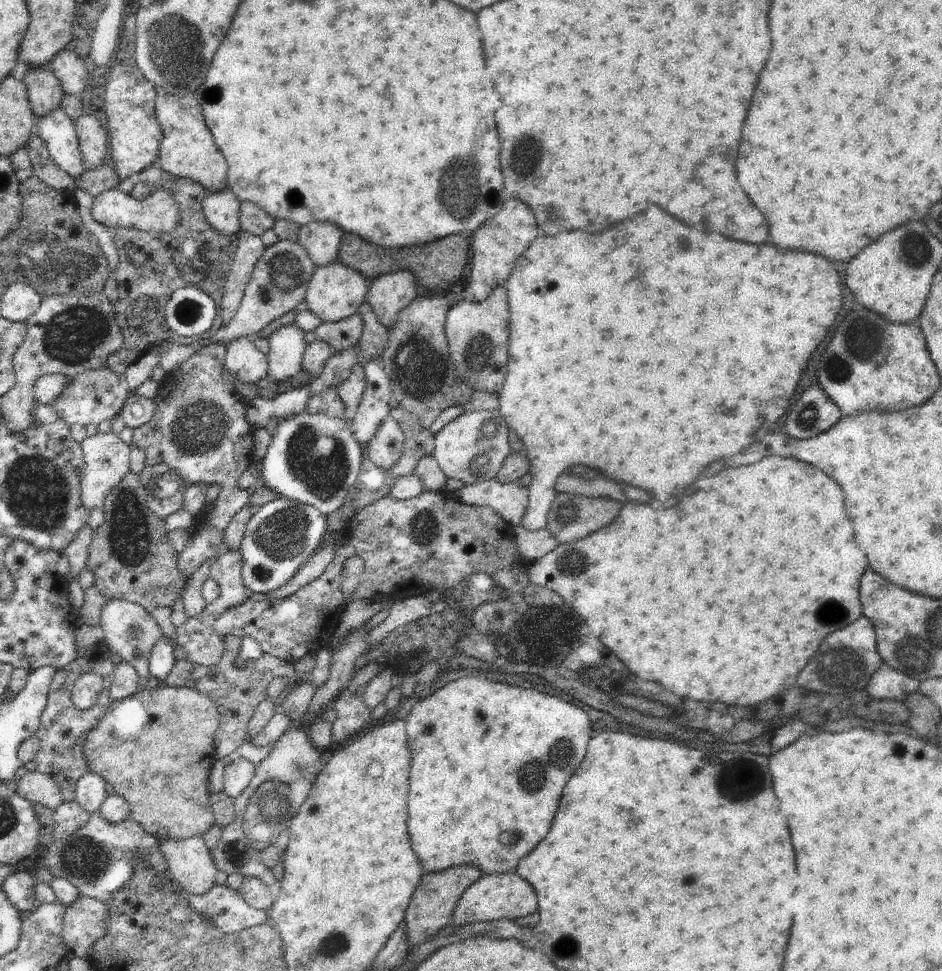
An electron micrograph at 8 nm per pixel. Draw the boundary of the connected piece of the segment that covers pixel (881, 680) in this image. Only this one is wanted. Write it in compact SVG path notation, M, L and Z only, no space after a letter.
M886 663L872 675L865 691L870 698L876 700L899 700L905 702L908 695L919 690L922 682L909 675L895 671Z

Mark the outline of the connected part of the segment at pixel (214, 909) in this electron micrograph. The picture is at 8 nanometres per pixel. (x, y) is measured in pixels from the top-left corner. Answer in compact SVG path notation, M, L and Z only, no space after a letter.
M214 884L208 894L194 896L183 889L178 894L188 900L190 910L212 918L222 932L234 933L267 922L267 912L249 906L242 894L225 884Z

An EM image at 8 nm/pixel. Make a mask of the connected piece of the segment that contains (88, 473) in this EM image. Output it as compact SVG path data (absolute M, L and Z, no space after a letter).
M97 431L93 436L86 436L80 443L82 448L82 469L80 474L80 500L86 509L100 508L103 509L106 496L120 484L120 480L130 471L130 448L131 445L124 443L117 434L108 432L102 434Z

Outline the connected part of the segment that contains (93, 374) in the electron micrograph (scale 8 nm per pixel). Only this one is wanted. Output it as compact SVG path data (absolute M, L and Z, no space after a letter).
M103 367L98 370L88 370L76 376L68 376L70 384L66 391L56 400L53 408L60 419L71 427L74 424L86 427L88 424L96 424L104 420L118 416L124 407L124 402L131 396L125 374L113 372L110 368Z

